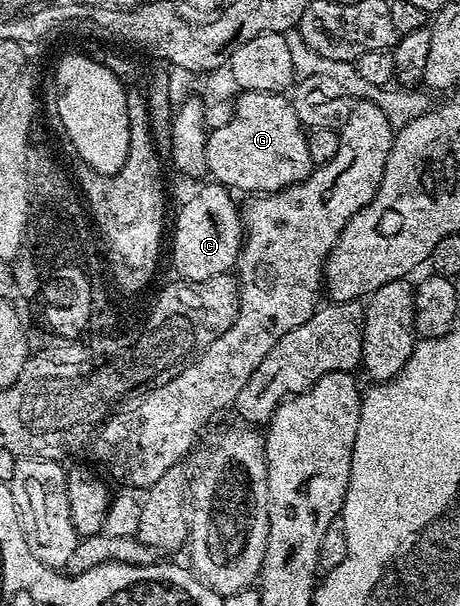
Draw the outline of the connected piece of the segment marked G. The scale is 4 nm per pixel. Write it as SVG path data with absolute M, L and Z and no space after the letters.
M241 92L238 97L234 103L234 116L227 126L208 133L205 142L208 175L230 190L248 194L272 194L303 182L315 166L311 154L307 154L306 129L295 114L292 99L279 92Z

